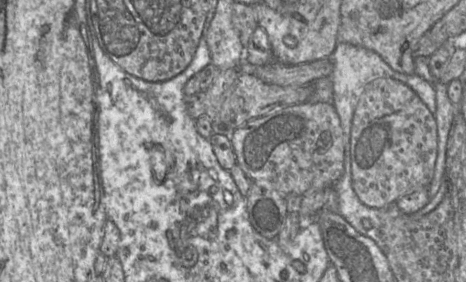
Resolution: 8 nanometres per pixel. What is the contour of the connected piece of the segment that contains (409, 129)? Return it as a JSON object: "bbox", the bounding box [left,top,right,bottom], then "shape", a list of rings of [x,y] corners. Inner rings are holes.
{"bbox":[350,79,437,208],"shape":[[[377,79],[365,87],[354,111],[350,134],[352,187],[364,205],[383,208],[429,187],[437,148],[435,117],[414,91],[392,79]]]}

